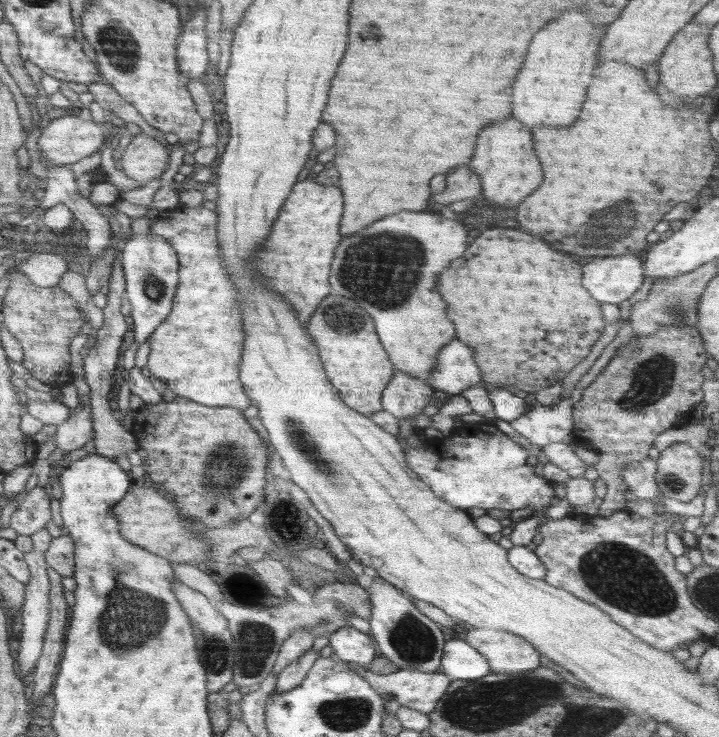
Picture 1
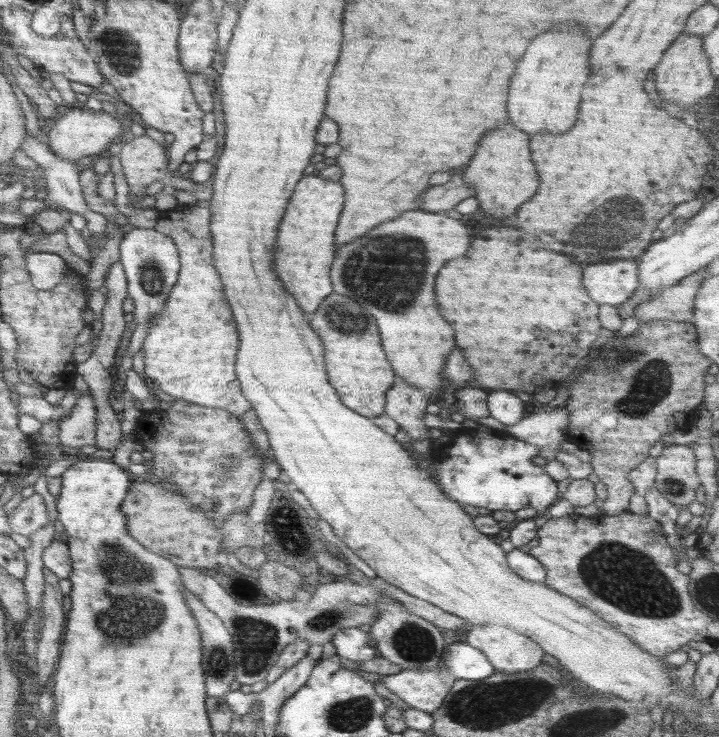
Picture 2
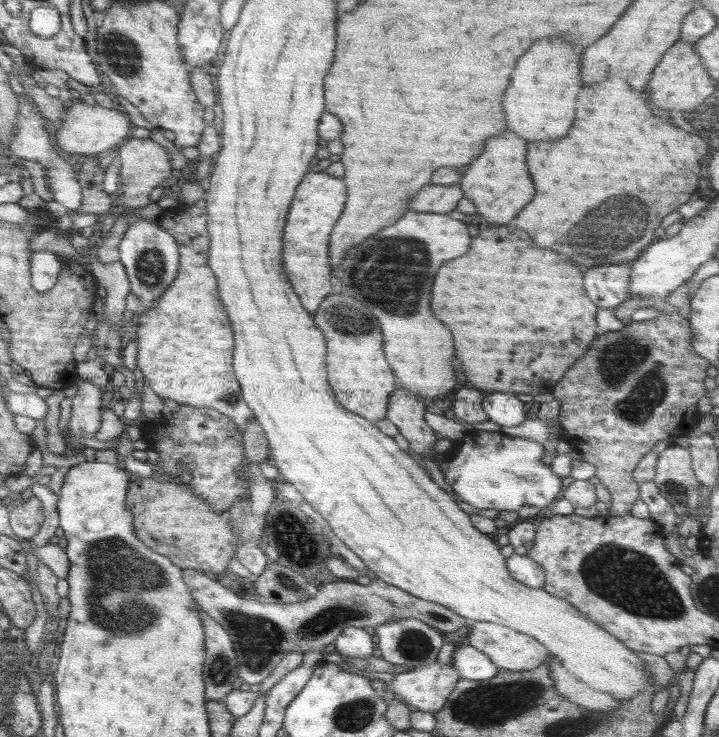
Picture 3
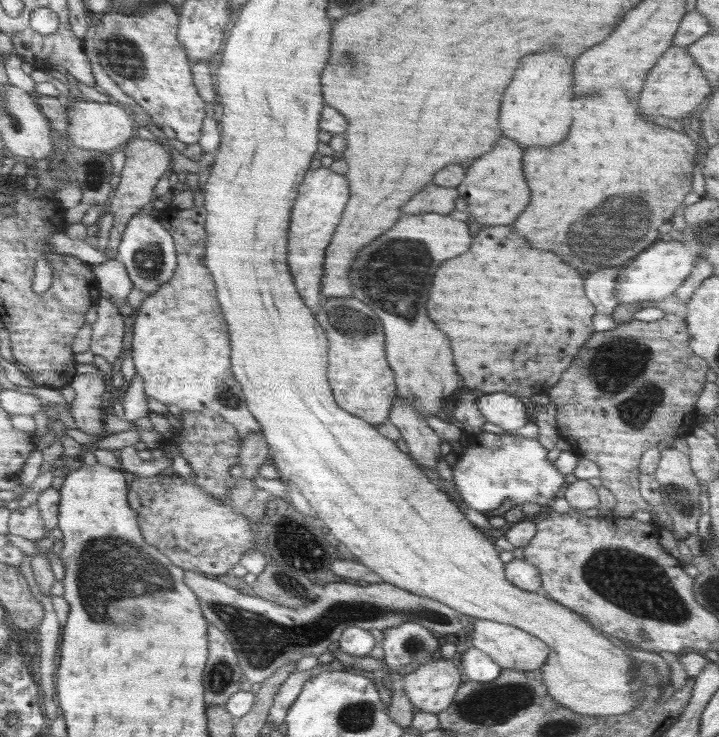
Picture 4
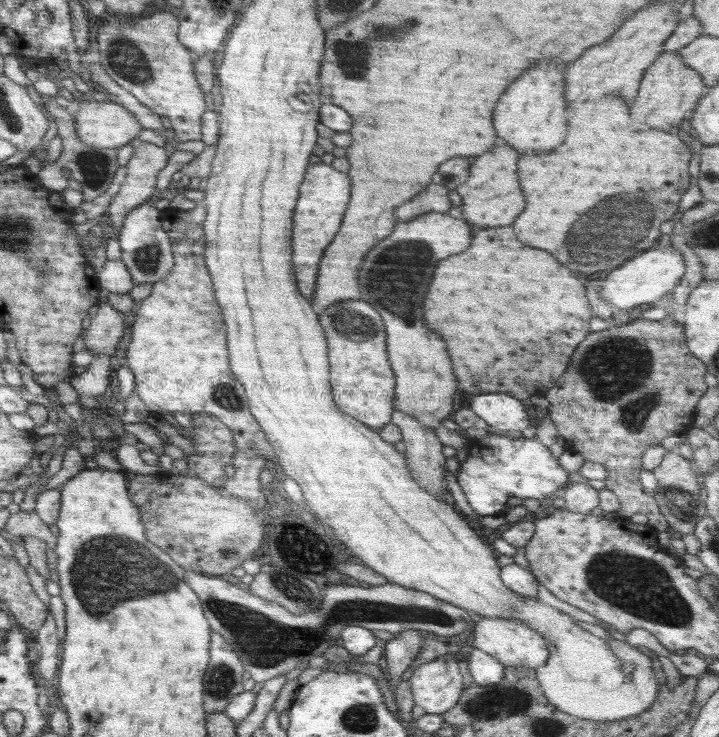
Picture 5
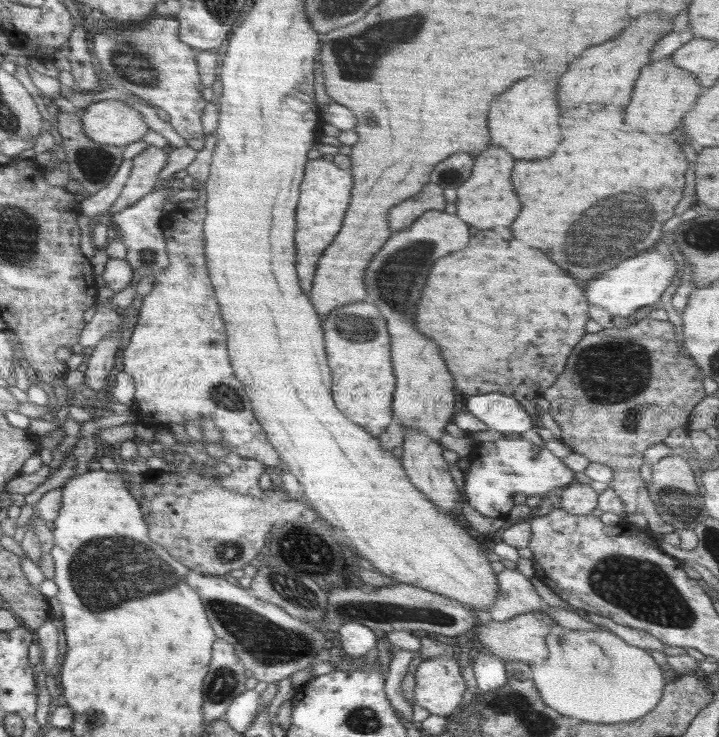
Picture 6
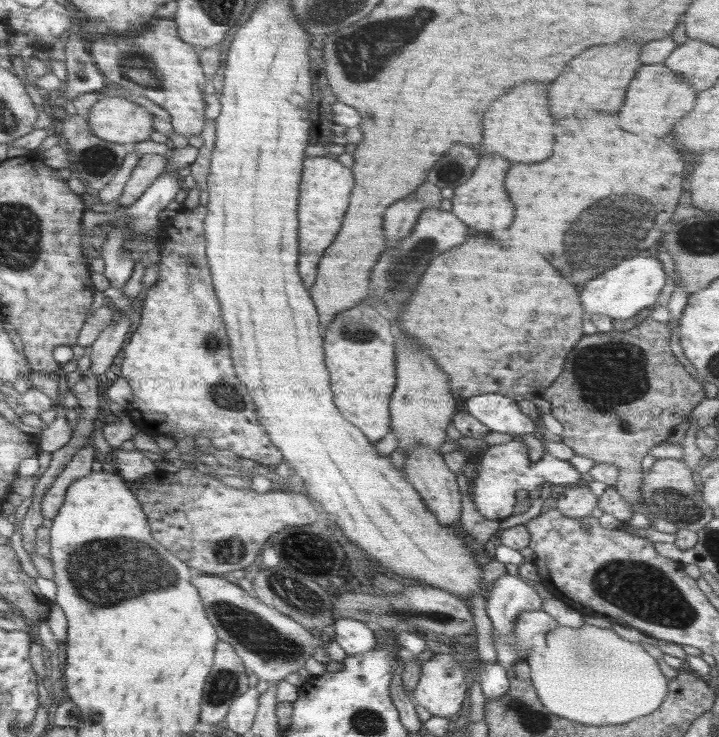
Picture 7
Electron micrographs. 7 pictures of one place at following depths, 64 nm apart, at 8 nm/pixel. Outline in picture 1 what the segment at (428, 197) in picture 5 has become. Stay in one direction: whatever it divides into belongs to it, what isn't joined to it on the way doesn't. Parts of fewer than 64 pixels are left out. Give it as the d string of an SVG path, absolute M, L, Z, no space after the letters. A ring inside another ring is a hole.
M464 164L460 170L456 168L448 176L446 190L440 194L432 196L430 206L450 206L453 202L466 199L478 199L482 193L480 186L480 176L476 176L468 164Z

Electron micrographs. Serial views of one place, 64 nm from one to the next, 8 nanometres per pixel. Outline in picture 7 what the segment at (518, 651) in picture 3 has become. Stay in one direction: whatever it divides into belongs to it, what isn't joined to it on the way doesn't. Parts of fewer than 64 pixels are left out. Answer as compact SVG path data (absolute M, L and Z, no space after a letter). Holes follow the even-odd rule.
M542 609L523 612L514 629L520 657L525 660L532 651L544 651L546 636L558 627L558 621Z

